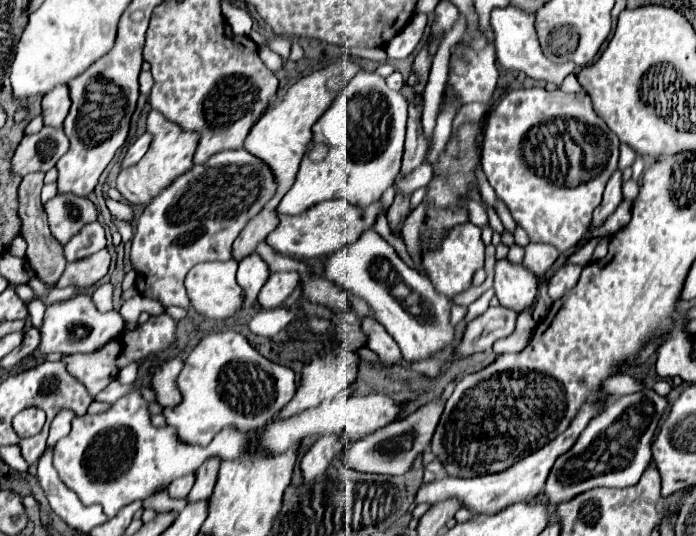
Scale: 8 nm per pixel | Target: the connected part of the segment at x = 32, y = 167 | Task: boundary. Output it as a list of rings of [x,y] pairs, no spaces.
[[[44,126],[38,134],[24,136],[12,158],[12,170],[18,176],[42,170],[48,172],[56,166],[60,156],[68,152],[68,138],[62,128]]]

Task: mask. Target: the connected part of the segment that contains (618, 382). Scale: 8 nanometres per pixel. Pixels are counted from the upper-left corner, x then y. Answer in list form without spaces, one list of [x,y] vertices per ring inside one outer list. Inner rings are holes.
[[[620,374],[620,376],[612,376],[612,378],[606,378],[602,382],[602,388],[606,392],[612,392],[614,396],[622,396],[622,394],[630,394],[630,392],[636,392],[642,388],[642,382],[634,380],[632,376],[628,374]]]

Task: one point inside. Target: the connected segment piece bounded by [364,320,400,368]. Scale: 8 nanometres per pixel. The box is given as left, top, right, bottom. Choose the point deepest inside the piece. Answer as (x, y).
(379, 342)

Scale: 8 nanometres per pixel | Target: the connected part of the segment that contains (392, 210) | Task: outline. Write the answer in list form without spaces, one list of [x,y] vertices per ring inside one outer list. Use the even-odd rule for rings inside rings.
[[[396,194],[392,206],[386,212],[386,218],[388,218],[388,222],[390,222],[392,228],[396,228],[396,224],[408,214],[408,206],[410,206],[410,200],[408,198],[402,198],[400,194]]]

